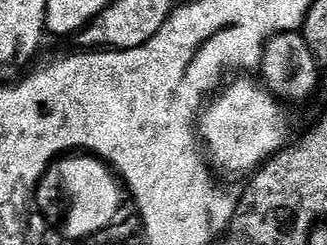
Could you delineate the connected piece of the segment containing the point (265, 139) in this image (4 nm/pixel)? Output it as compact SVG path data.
M256 80L231 81L204 106L199 136L216 168L252 175L290 144L288 108Z

